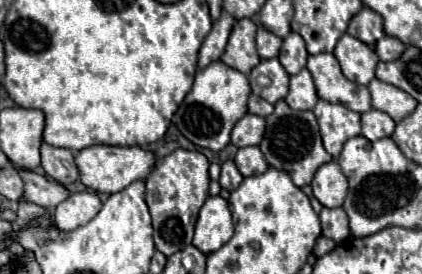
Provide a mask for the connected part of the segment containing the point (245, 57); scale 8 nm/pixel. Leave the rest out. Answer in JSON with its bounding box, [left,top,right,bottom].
[221,18,261,74]

